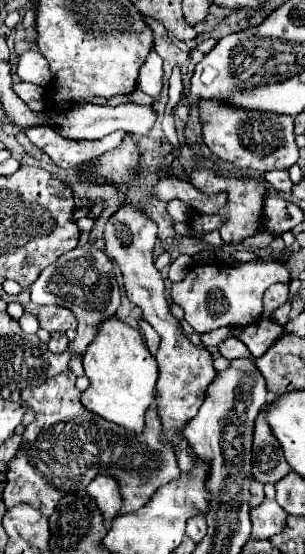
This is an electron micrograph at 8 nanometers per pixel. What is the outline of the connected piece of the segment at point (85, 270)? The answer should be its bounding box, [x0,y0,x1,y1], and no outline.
[31,246,121,358]

